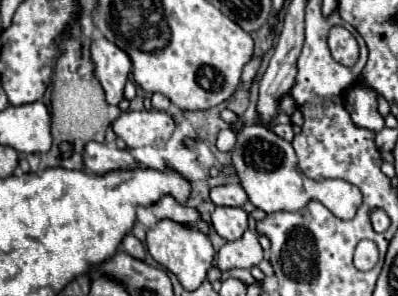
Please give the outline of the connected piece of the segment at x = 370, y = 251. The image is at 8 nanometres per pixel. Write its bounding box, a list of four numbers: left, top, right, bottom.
[353,240,379,271]

